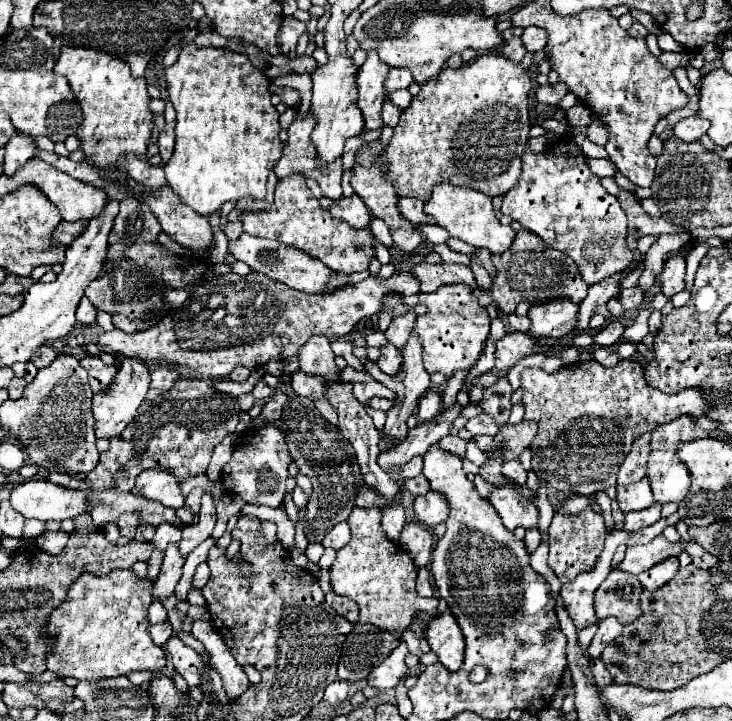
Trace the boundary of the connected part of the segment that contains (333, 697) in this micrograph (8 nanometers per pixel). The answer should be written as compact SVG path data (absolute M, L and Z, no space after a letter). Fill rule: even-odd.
M334 681L334 683L330 683L326 687L324 701L332 703L332 705L338 705L338 703L342 703L348 697L348 689L350 689L350 685L346 681Z

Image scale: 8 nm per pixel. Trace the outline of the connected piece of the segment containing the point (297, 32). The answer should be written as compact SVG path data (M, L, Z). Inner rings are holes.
M284 17L282 25L280 25L280 33L278 33L280 53L288 55L288 59L294 59L296 57L296 43L304 31L306 31L306 23L302 23L294 17Z

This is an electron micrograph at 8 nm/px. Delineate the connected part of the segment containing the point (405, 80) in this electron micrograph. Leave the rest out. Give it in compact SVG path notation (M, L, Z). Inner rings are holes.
M390 69L390 75L388 75L384 87L386 87L388 93L392 93L392 91L396 91L396 89L408 89L412 83L414 83L414 79L412 79L412 73L410 73L410 71Z

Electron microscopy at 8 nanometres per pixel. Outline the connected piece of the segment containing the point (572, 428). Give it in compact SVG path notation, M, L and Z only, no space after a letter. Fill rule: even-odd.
M588 359L564 365L556 373L524 369L520 383L524 389L524 421L538 423L538 477L542 481L564 481L572 485L572 491L578 495L594 495L614 487L620 463L632 449L634 439L638 439L642 433L652 431L656 425L670 423L680 415L700 417L708 411L708 403L700 389L684 389L676 395L666 395L652 389L644 379L644 367L638 359L620 359L614 367L602 367L594 359Z

